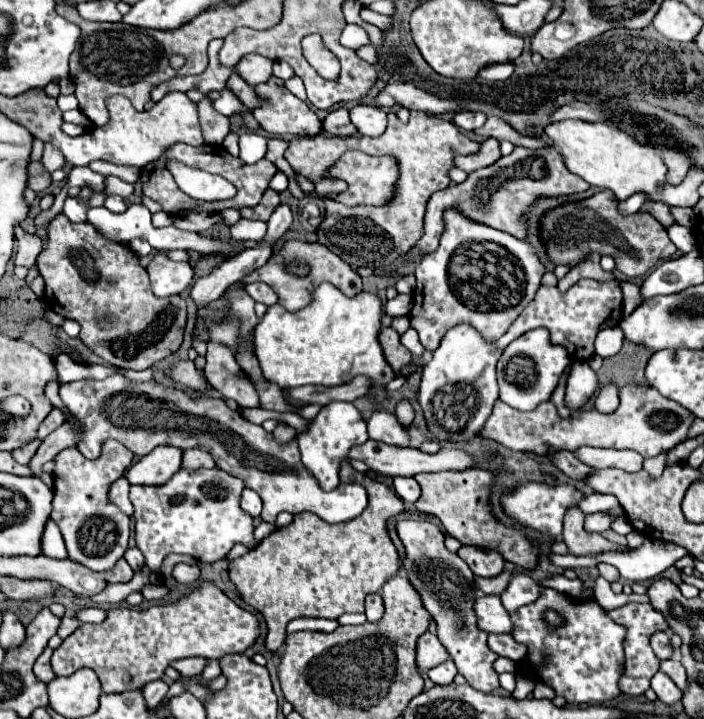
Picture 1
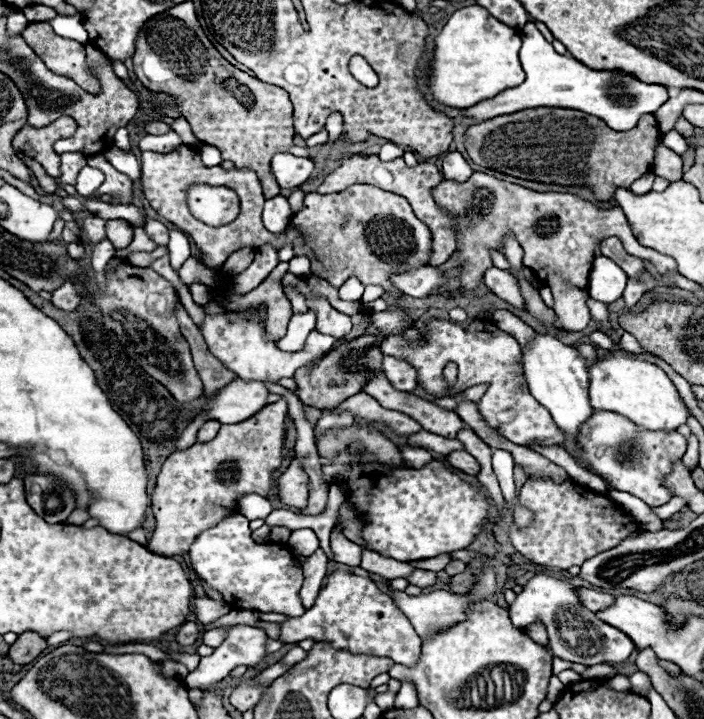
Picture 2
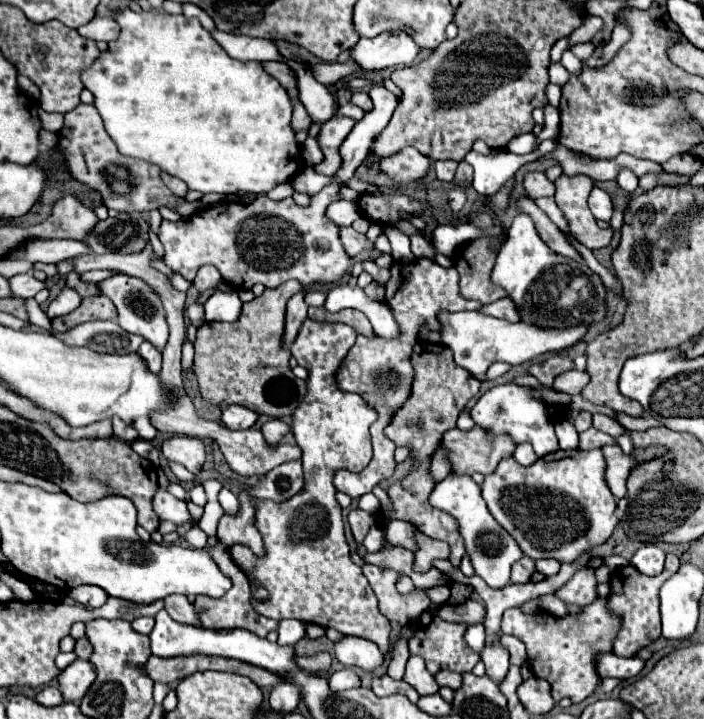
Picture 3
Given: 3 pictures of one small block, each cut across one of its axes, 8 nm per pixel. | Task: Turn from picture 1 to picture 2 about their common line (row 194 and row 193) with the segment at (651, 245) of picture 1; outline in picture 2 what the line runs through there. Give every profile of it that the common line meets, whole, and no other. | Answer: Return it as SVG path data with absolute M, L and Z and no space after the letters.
M540 106L470 126L464 134L464 146L478 166L542 184L586 186L600 202L608 202L618 188L652 172L658 138L660 128L654 114L644 114L628 132L614 132L586 112Z

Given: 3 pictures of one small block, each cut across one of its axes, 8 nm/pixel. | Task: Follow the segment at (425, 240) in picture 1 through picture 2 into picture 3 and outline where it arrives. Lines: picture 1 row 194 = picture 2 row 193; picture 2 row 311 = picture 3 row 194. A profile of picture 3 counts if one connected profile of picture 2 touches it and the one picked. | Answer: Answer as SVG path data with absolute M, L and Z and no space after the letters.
M560 176L554 182L554 186L556 186L554 194L556 204L568 222L570 234L590 250L604 248L606 244L610 244L612 230L602 230L588 208L588 194L594 186L592 178Z

